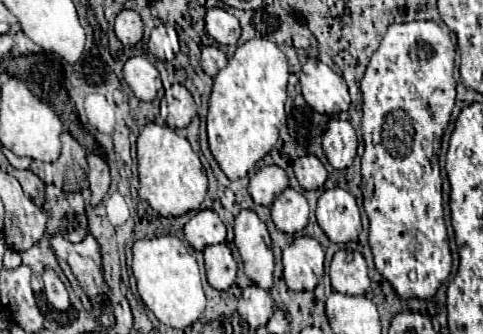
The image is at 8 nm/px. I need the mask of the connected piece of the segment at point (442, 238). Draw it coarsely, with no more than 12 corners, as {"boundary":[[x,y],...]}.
{"boundary":[[394,23],[362,89],[376,269],[432,299],[457,46]]}

